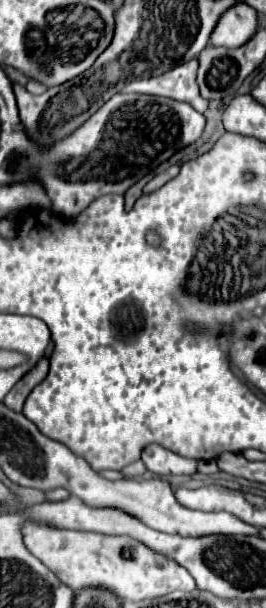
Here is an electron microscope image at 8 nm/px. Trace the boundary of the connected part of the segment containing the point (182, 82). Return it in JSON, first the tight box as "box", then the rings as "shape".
{"box":[127,60,207,112],"shape":[[[189,60],[187,64],[175,66],[171,72],[165,72],[163,76],[155,76],[151,80],[133,80],[131,84],[127,84],[127,92],[167,96],[173,100],[187,102],[199,112],[205,112],[207,100],[201,98],[195,76],[197,76],[197,60]]]}

